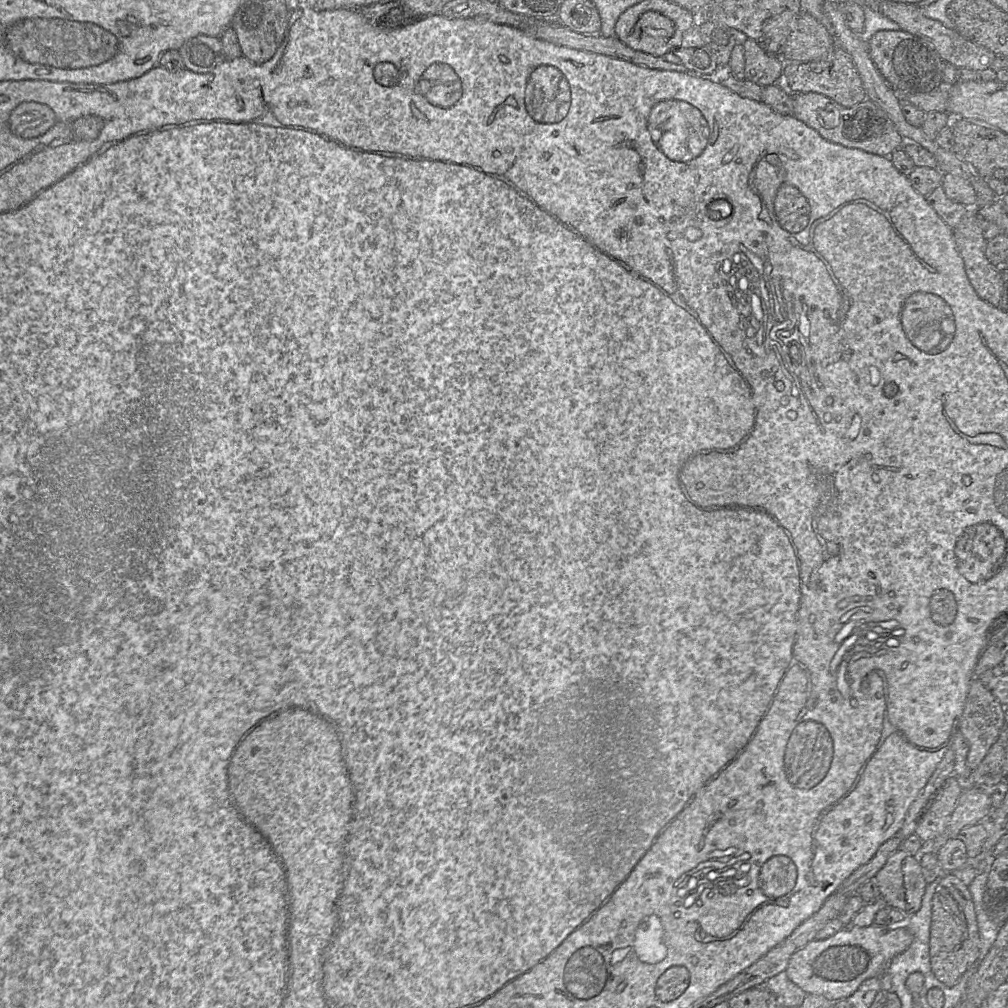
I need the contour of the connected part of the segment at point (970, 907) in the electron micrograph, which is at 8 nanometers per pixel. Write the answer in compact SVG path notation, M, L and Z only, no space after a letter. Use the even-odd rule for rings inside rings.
M944 873L932 897L930 962L934 976L945 986L956 985L970 967L980 963L977 915L968 886L955 873Z

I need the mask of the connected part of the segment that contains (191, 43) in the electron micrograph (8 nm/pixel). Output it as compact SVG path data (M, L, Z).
M195 36L187 40L178 51L185 69L195 73L211 72L226 60L220 38L215 36Z

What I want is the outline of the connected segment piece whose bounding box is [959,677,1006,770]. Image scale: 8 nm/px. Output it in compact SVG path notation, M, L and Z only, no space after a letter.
M973 677L959 722L959 731L969 746L967 765L971 770L978 767L998 740L1004 724L1005 707Z

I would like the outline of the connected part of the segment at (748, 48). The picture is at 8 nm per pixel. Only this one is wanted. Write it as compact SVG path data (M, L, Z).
M755 40L744 42L746 79L761 87L777 84L782 80L785 62L764 50Z

